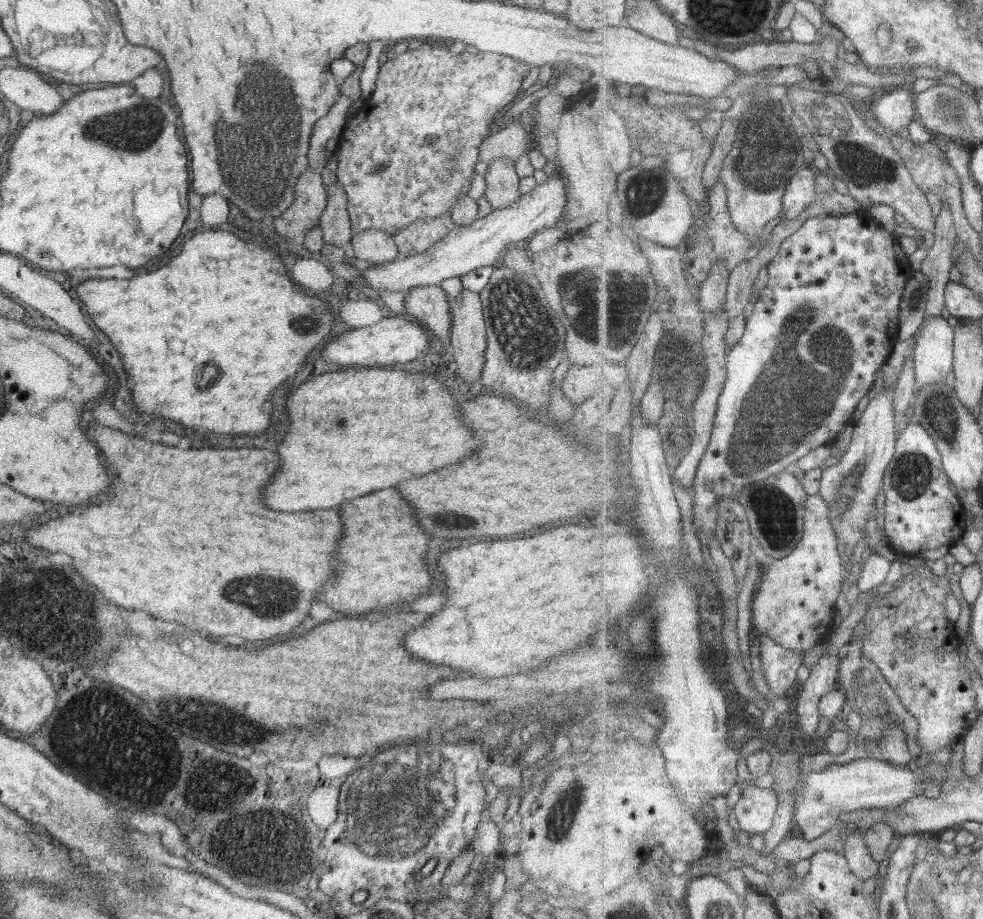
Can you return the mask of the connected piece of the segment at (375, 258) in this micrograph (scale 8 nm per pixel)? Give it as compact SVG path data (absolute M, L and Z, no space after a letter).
M380 229L354 234L350 241L355 256L368 262L389 263L400 257L395 237Z

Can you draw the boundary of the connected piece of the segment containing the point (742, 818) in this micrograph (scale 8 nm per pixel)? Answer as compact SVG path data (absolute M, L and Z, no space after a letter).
M748 785L737 803L737 818L740 826L748 834L770 832L774 826L774 816L780 810L780 794L774 788Z

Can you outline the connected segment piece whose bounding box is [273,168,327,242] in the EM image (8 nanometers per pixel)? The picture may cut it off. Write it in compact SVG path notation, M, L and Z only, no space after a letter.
M308 169L299 176L292 204L278 217L273 218L274 230L284 238L301 240L314 225L319 226L320 215L327 203L327 192L322 177Z

